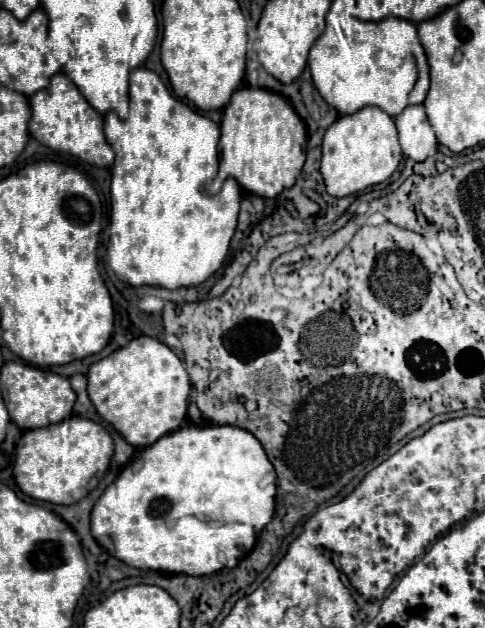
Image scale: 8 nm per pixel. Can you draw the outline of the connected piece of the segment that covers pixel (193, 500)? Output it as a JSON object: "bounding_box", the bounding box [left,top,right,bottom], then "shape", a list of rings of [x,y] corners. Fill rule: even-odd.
{"bounding_box":[91,424,276,576],"shape":[[[188,424],[188,426],[182,426],[182,428],[174,430],[174,432],[170,432],[170,434],[164,434],[152,446],[140,450],[126,464],[126,468],[120,472],[120,476],[98,498],[94,510],[91,512],[91,534],[102,546],[106,544],[106,548],[108,548],[106,536],[110,536],[112,542],[114,542],[114,548],[110,548],[112,556],[116,556],[118,560],[126,562],[128,566],[142,568],[142,570],[162,570],[162,572],[172,572],[172,574],[208,576],[208,574],[220,572],[224,568],[236,568],[240,558],[244,558],[246,552],[250,552],[250,548],[256,542],[256,534],[274,516],[274,496],[276,496],[276,472],[274,472],[274,466],[270,464],[260,440],[252,432],[248,432],[244,428],[238,428],[238,426],[228,426],[228,424],[226,426],[214,426],[214,424],[210,424],[210,426],[194,426],[194,424]]]}

